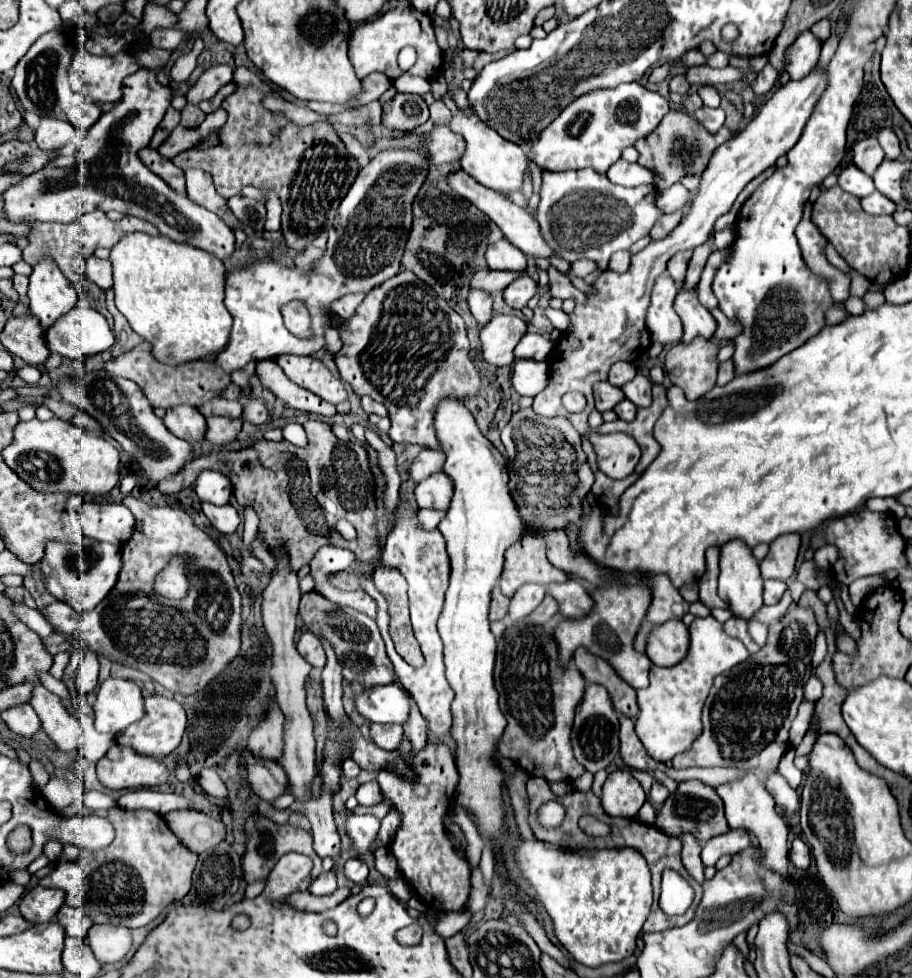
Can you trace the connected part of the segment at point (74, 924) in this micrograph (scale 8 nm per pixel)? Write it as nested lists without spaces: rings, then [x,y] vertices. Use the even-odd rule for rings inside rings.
[[[68,905],[60,907],[56,919],[64,927],[66,935],[78,937],[78,939],[86,939],[90,927],[94,925],[92,919],[84,913],[84,909],[76,909],[76,907],[68,907]]]

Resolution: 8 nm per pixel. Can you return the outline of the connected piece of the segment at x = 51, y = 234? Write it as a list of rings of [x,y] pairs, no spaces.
[[[102,211],[88,213],[86,217],[78,219],[78,223],[70,223],[70,225],[60,225],[60,223],[30,223],[30,225],[32,225],[32,233],[28,235],[30,245],[24,249],[24,261],[34,267],[44,257],[50,257],[60,267],[62,275],[72,283],[86,277],[86,259],[94,255],[94,251],[98,247],[112,247],[124,235],[134,233],[134,231],[142,231],[148,235],[160,235],[160,231],[144,219],[126,217],[122,221],[110,221],[106,213],[102,213]]]

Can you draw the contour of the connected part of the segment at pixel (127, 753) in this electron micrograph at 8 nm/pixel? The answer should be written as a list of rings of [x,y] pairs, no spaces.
[[[112,745],[98,761],[98,779],[108,791],[158,787],[166,783],[168,775],[170,771],[162,761],[120,745]]]

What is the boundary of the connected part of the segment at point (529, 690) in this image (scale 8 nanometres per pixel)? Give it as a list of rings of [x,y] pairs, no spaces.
[[[524,621],[510,625],[498,641],[494,683],[500,693],[500,711],[508,721],[498,753],[518,763],[532,777],[576,781],[584,767],[572,755],[570,733],[586,681],[574,667],[560,669],[552,627],[524,625]]]

